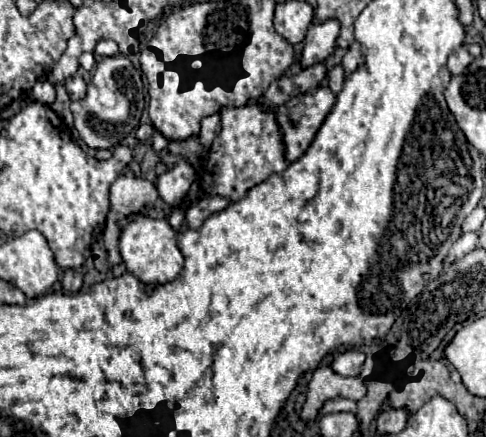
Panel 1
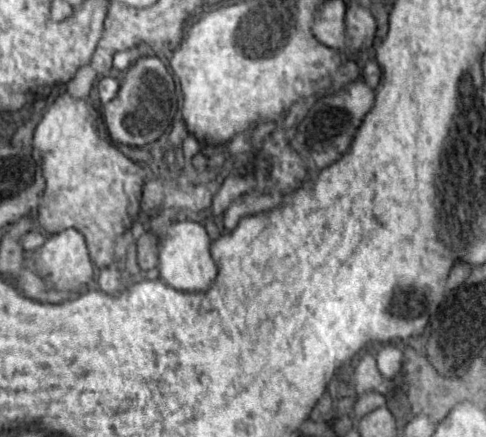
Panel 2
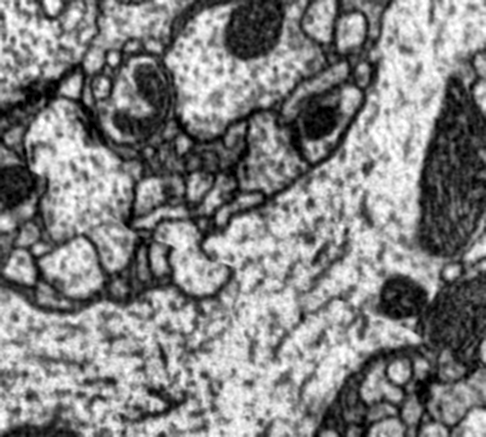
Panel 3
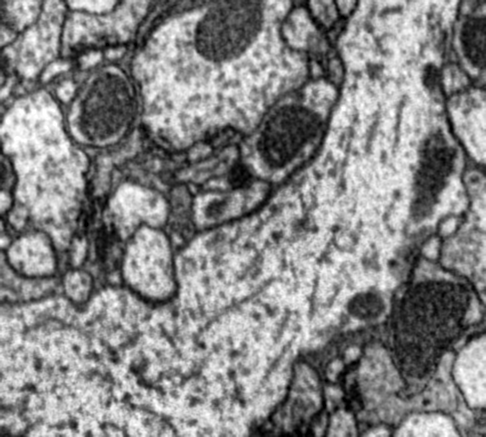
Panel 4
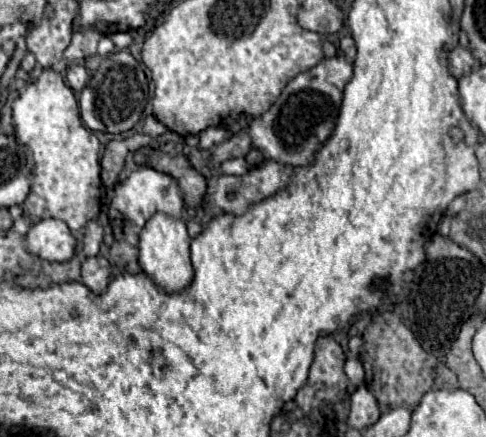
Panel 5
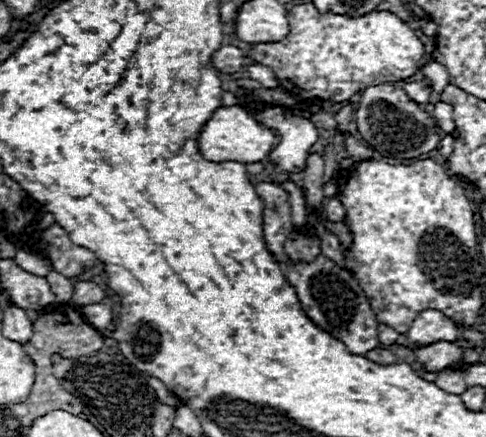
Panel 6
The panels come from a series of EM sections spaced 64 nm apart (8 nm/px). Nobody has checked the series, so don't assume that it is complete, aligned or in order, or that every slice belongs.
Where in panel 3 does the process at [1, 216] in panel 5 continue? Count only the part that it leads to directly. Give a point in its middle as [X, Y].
[20, 270]

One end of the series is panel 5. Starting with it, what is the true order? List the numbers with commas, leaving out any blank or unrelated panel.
5, 4, 6, 2, 3, 1

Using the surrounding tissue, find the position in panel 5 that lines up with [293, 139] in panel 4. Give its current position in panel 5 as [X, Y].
[306, 120]

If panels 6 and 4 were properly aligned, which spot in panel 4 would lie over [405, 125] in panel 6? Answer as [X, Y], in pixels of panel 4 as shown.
[102, 97]

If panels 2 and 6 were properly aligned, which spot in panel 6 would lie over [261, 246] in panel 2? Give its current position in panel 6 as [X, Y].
[233, 212]

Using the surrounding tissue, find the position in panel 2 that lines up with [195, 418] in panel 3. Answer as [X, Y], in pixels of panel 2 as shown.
[184, 411]

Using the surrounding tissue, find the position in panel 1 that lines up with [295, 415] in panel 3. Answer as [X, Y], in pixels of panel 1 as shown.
[249, 408]

